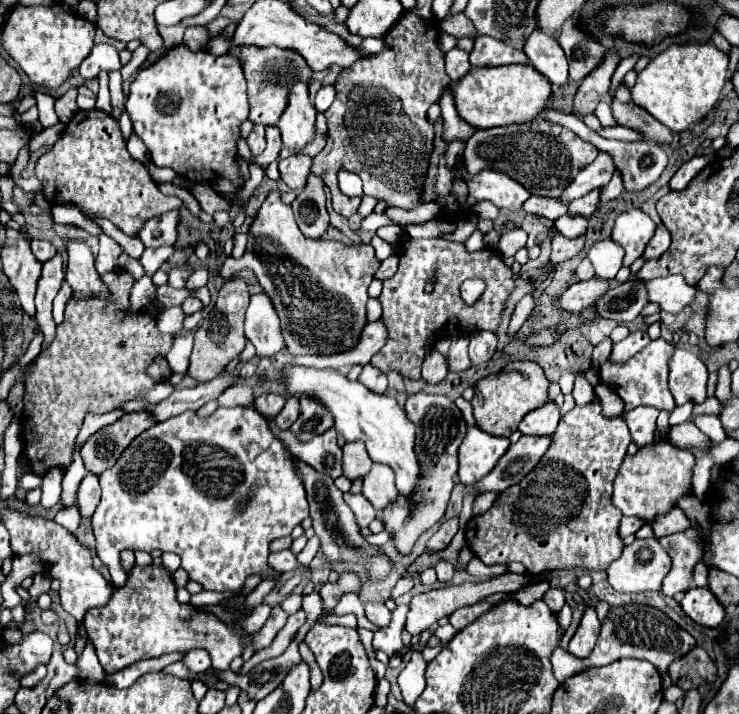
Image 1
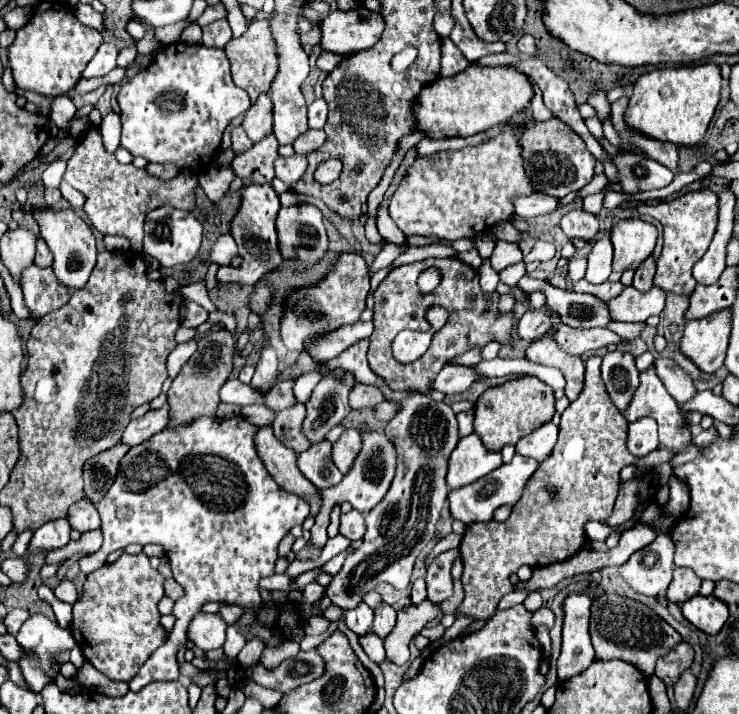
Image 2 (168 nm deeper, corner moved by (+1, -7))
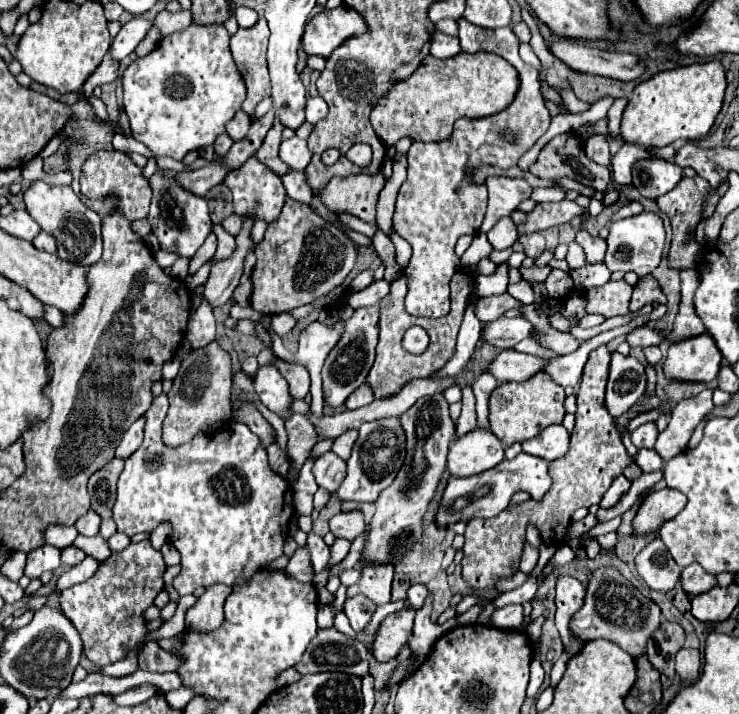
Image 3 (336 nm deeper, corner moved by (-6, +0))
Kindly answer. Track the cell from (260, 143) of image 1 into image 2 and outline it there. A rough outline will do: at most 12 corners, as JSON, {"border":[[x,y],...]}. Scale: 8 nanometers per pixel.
{"border":[[240,126],[234,128],[232,150],[236,154],[252,148],[246,132]]}

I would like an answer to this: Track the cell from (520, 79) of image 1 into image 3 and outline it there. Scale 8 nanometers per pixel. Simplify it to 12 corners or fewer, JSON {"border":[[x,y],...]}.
{"border":[[427,55],[371,111],[385,145],[445,141],[461,117],[503,111],[503,57]]}

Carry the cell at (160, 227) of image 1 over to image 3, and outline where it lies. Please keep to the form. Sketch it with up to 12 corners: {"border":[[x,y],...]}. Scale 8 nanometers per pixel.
{"border":[[151,175],[147,219],[163,251],[195,255],[213,229],[205,199]]}

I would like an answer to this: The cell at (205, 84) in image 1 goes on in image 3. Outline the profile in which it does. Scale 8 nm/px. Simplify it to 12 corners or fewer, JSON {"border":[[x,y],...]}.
{"border":[[223,25],[167,35],[123,73],[131,135],[181,161],[247,87]]}

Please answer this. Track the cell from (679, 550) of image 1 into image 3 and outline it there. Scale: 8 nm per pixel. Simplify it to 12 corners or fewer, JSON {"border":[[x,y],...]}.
{"border":[[691,563],[681,571],[681,585],[695,597],[717,585],[701,565]]}

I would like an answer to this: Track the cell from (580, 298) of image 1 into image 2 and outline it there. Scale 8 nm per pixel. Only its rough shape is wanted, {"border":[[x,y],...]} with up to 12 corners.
{"border":[[544,310],[526,312],[516,326],[522,340],[534,340],[550,330]]}

